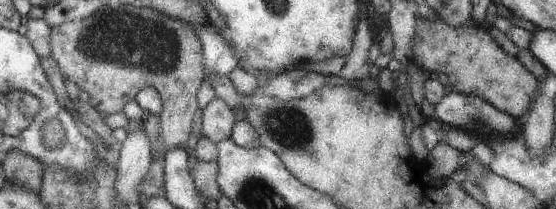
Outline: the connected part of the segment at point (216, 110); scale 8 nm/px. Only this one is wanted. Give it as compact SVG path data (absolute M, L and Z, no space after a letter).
M216 97L202 109L202 136L207 136L215 144L228 138L235 123L235 113L224 99Z

